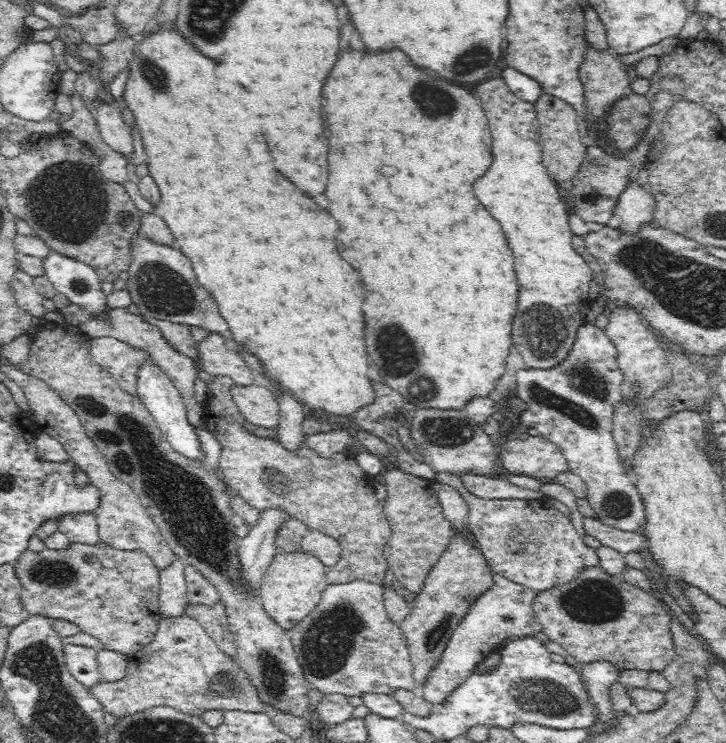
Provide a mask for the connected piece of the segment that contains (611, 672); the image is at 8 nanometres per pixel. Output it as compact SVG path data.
M608 661L582 663L580 666L580 678L589 701L596 713L603 714L596 721L612 723L616 718L609 693L612 684L618 680L618 672L619 668Z

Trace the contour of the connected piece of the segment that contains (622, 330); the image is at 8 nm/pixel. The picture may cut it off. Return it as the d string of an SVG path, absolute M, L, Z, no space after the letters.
M630 304L614 308L610 312L605 333L616 347L617 361L623 372L627 390L636 390L639 387L649 395L656 390L656 384L660 384L660 380L668 380L668 365L665 363L664 349L660 348L658 337Z

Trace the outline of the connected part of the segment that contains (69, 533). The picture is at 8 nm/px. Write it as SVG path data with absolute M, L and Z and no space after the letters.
M95 513L68 515L57 522L60 532L63 532L72 543L93 545L98 542L98 525Z

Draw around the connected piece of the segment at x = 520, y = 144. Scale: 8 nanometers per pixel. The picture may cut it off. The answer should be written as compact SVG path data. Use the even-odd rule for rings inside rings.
M500 77L478 84L474 92L482 100L482 108L490 120L494 156L488 172L480 176L482 182L474 184L474 194L492 218L500 222L508 244L512 244L510 250L516 258L514 268L520 290L556 294L552 286L582 286L582 292L588 294L593 272L572 248L569 212L561 200L564 191L542 164L533 104L514 97Z

